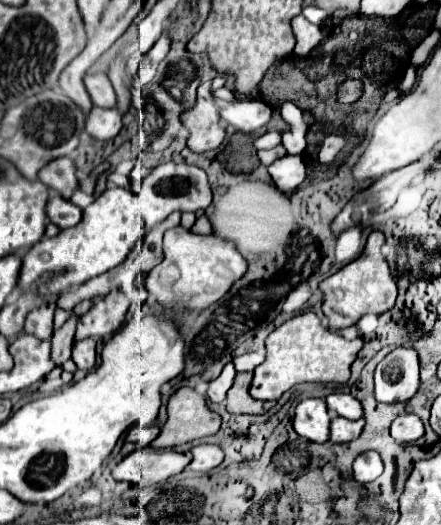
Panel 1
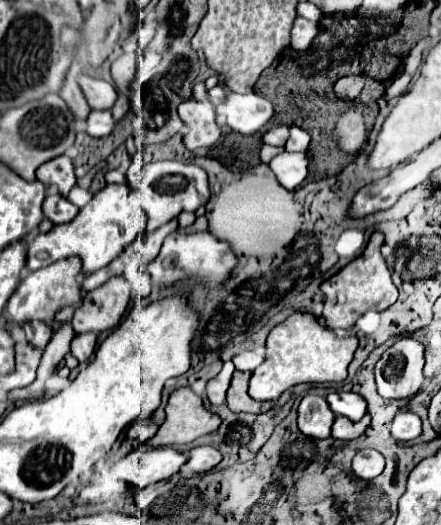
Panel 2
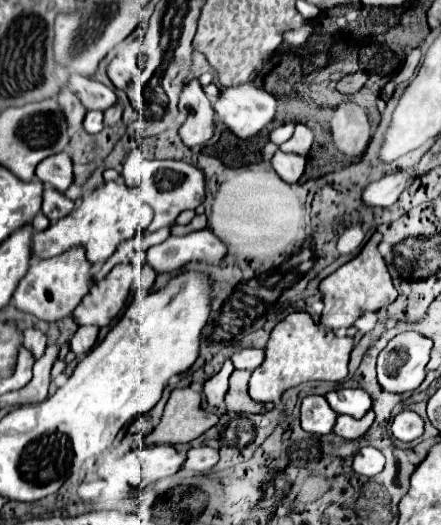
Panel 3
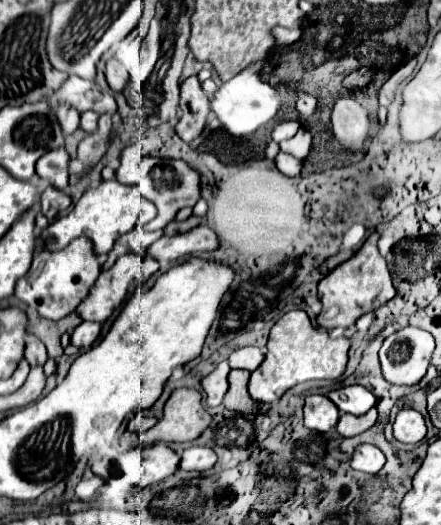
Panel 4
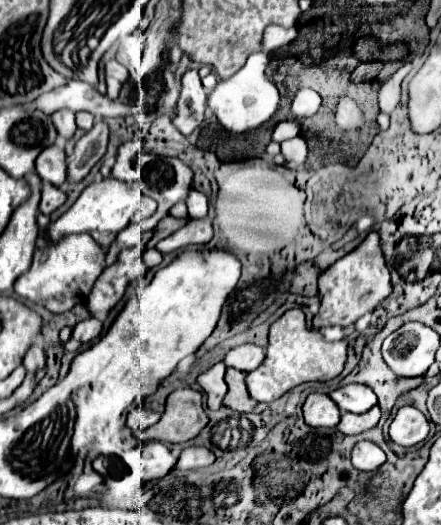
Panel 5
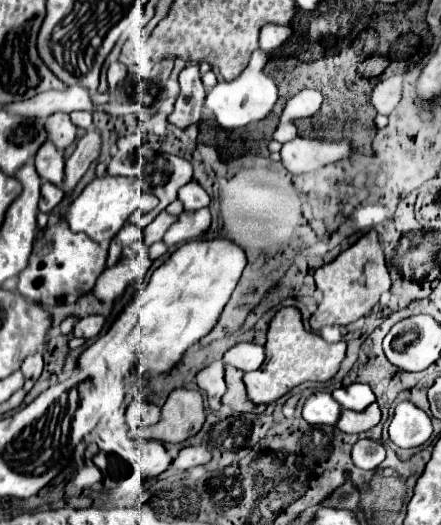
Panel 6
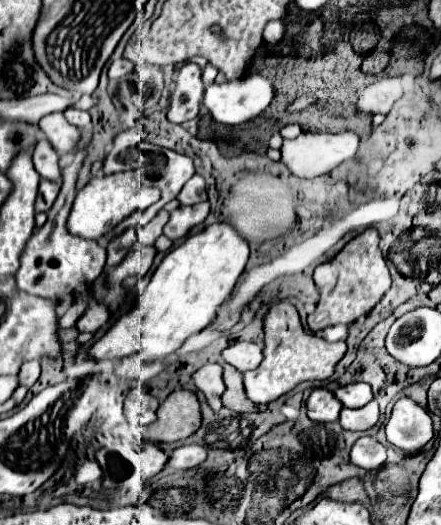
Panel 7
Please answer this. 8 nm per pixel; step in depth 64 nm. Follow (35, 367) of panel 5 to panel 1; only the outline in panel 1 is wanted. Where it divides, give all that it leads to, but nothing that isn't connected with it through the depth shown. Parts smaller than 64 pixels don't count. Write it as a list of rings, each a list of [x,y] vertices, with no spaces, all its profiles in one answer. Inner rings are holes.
[[[50,302],[34,312],[28,314],[26,324],[24,324],[24,332],[36,336],[38,340],[48,340],[52,336],[52,316],[54,316],[56,304]]]

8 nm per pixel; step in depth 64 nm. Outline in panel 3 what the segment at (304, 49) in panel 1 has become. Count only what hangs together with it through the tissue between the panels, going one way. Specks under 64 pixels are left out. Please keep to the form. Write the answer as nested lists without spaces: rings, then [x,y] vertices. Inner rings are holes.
[[[304,24],[304,26],[296,28],[296,30],[284,32],[284,42],[290,44],[290,46],[302,46],[308,36],[310,36],[310,24]]]

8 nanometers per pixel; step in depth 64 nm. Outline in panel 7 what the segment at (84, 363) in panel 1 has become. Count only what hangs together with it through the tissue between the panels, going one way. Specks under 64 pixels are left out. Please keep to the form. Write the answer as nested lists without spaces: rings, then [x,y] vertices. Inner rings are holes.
[[[92,302],[86,312],[80,316],[80,320],[76,322],[76,328],[80,332],[96,332],[102,324],[106,324],[110,318],[108,306],[102,302]]]

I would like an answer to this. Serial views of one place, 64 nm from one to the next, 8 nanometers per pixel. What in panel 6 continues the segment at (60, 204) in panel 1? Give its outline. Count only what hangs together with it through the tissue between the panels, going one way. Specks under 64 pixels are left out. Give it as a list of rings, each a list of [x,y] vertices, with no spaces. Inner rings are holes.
[[[42,182],[42,196],[40,196],[40,202],[38,202],[38,210],[50,212],[62,202],[62,198],[64,198],[62,188],[58,188],[56,184],[50,184],[50,182]]]

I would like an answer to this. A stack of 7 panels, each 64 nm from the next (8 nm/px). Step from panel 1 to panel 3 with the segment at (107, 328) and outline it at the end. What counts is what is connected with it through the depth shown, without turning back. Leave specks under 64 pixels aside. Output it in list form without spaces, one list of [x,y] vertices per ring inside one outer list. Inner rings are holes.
[[[124,262],[124,264],[114,266],[104,280],[94,282],[90,292],[72,312],[76,324],[78,326],[96,324],[100,328],[108,326],[124,308],[126,298],[132,288],[134,274],[136,274],[134,264]]]

